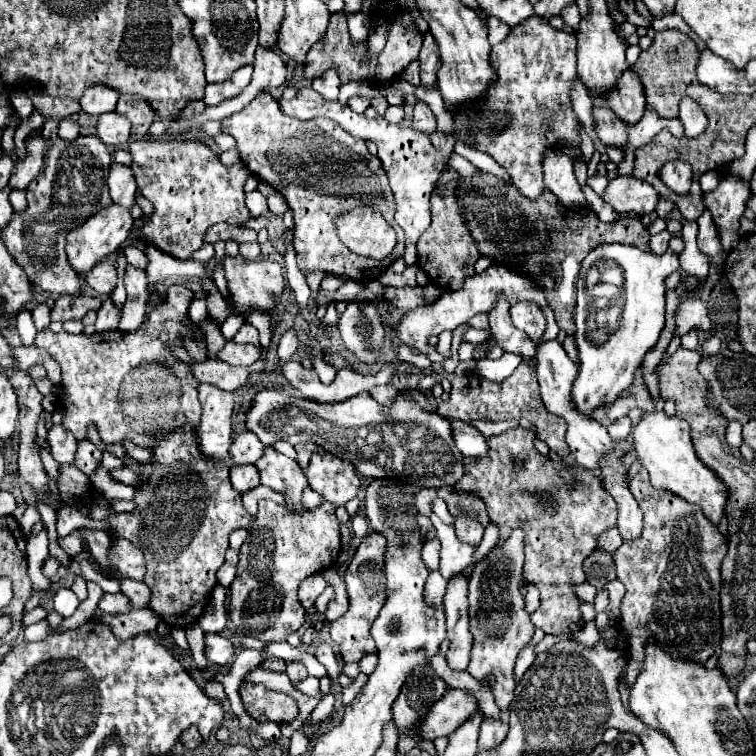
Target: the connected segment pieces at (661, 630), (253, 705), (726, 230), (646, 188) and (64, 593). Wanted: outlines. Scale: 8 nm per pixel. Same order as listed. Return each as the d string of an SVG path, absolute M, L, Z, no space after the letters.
M640 470L630 480L630 492L634 494L640 510L644 512L644 530L636 540L624 540L622 546L612 552L612 560L616 566L616 578L626 586L626 594L620 604L618 630L626 638L624 654L626 654L626 674L622 676L622 684L630 688L636 682L644 666L644 648L648 640L654 640L668 656L672 658L690 658L692 662L704 664L710 656L714 656L720 648L720 564L728 550L728 540L712 528L712 524L704 518L704 512L698 506L668 494L666 490L656 490L650 484L648 472Z
M240 684L240 696L244 710L256 722L292 722L298 714L296 702L280 692L268 690L264 684Z
M736 176L724 178L716 190L704 194L704 204L712 212L718 238L726 252L734 250L740 242L740 218L746 210L746 200L750 194L750 186Z
M616 176L608 182L602 198L620 214L636 212L638 216L644 216L656 210L660 194L652 184L642 182L636 176Z
M58 588L54 594L54 610L60 612L64 618L72 616L74 610L78 608L80 600L76 598L76 594L70 588Z

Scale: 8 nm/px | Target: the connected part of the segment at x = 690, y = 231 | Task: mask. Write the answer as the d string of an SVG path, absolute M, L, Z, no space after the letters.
M686 222L682 224L682 240L684 240L684 250L680 254L680 268L694 276L700 284L704 284L704 280L708 278L708 258L698 250L696 246L696 222Z

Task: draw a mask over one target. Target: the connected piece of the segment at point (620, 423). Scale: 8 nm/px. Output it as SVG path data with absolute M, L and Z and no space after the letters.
M624 416L624 418L618 418L614 424L610 424L608 426L608 434L610 434L610 438L612 440L626 440L626 436L630 434L630 430L632 430L632 424L630 424L630 418L628 416Z

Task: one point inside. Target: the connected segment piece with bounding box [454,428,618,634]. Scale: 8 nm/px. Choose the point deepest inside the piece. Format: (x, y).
(562, 523)

